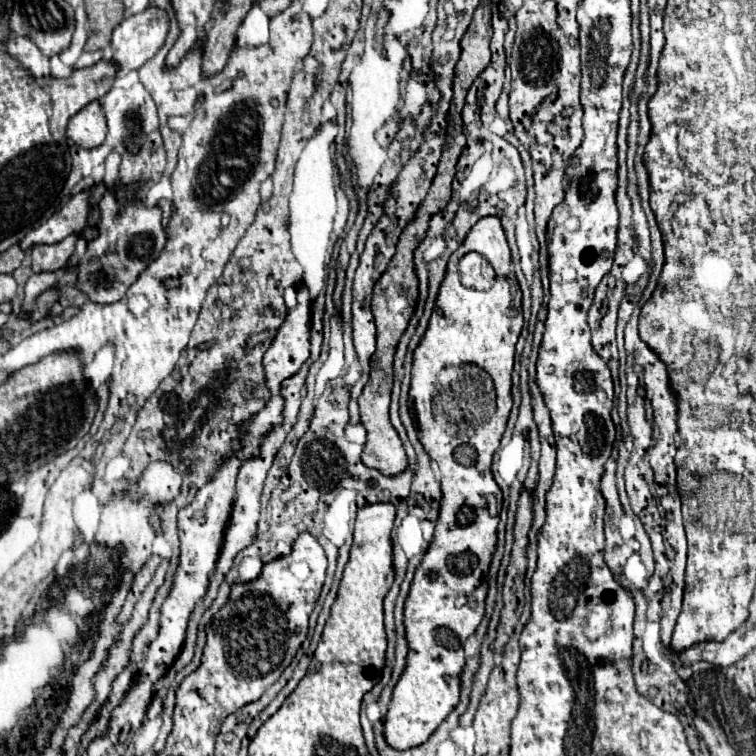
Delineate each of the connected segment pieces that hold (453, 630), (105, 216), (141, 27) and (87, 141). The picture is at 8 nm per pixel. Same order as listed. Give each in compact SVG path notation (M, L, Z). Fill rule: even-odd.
M484 216L470 228L466 240L450 256L446 266L446 276L440 284L436 306L430 316L428 328L414 350L412 364L412 384L410 384L410 402L412 414L418 426L418 440L432 460L440 466L440 486L442 486L442 504L434 528L434 538L414 572L414 580L404 602L404 626L408 656L400 680L392 690L384 720L384 738L396 750L408 750L424 744L430 734L440 726L440 722L450 714L458 704L460 696L460 672L464 668L464 642L474 634L476 626L484 614L486 584L484 574L488 572L494 548L496 548L496 526L498 518L488 516L484 510L484 496L500 494L490 466L492 454L496 452L502 432L508 422L512 408L510 388L512 388L512 364L514 364L514 346L522 332L522 293L512 296L508 278L510 272L510 248L496 216ZM478 252L484 256L490 266L494 266L496 280L488 292L466 288L458 278L458 260L468 254ZM512 306L519 312L510 314ZM460 362L476 362L484 368L496 388L498 408L494 420L486 426L475 428L472 432L450 436L434 416L434 388L436 374ZM461 444L470 444L476 450L476 458L454 452Z
M118 188L118 200L108 190L100 202L100 224L98 238L86 248L86 254L78 266L78 288L92 300L100 304L110 304L120 300L126 290L136 282L140 272L152 264L166 244L166 234L162 228L162 210L148 208L144 204L126 204L122 196L124 188Z
M146 8L144 12L140 14L134 14L130 18L124 18L116 28L114 28L114 34L112 34L112 42L110 42L110 48L112 48L112 62L116 64L118 72L116 76L124 76L128 74L130 70L136 70L140 68L146 60L150 60L158 48L164 44L166 40L166 34L168 34L168 18L166 18L166 12L160 10L160 8Z
M96 100L86 104L86 108L82 108L74 114L74 118L70 118L66 126L66 136L82 148L96 148L104 142L106 118Z

